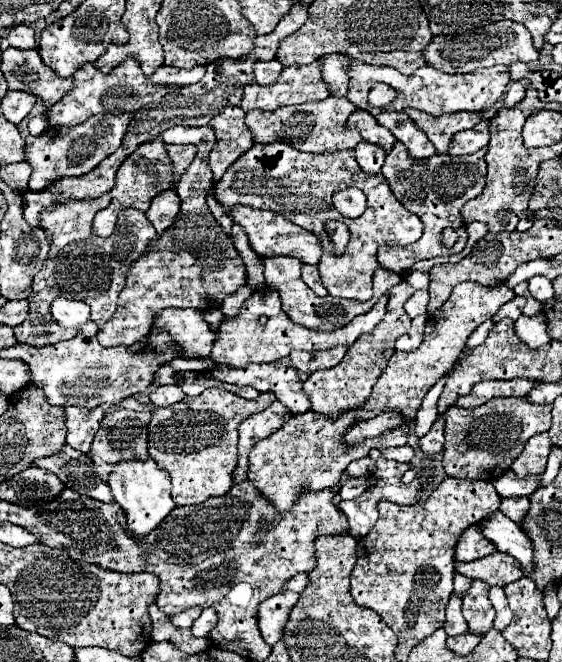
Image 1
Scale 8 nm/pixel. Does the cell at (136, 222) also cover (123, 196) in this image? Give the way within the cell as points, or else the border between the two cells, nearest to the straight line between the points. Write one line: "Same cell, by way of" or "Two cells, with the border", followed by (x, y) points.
Two cells, with the border (100, 237), (107, 238), (112, 234), (118, 214), (124, 208), (137, 208), (146, 213)

